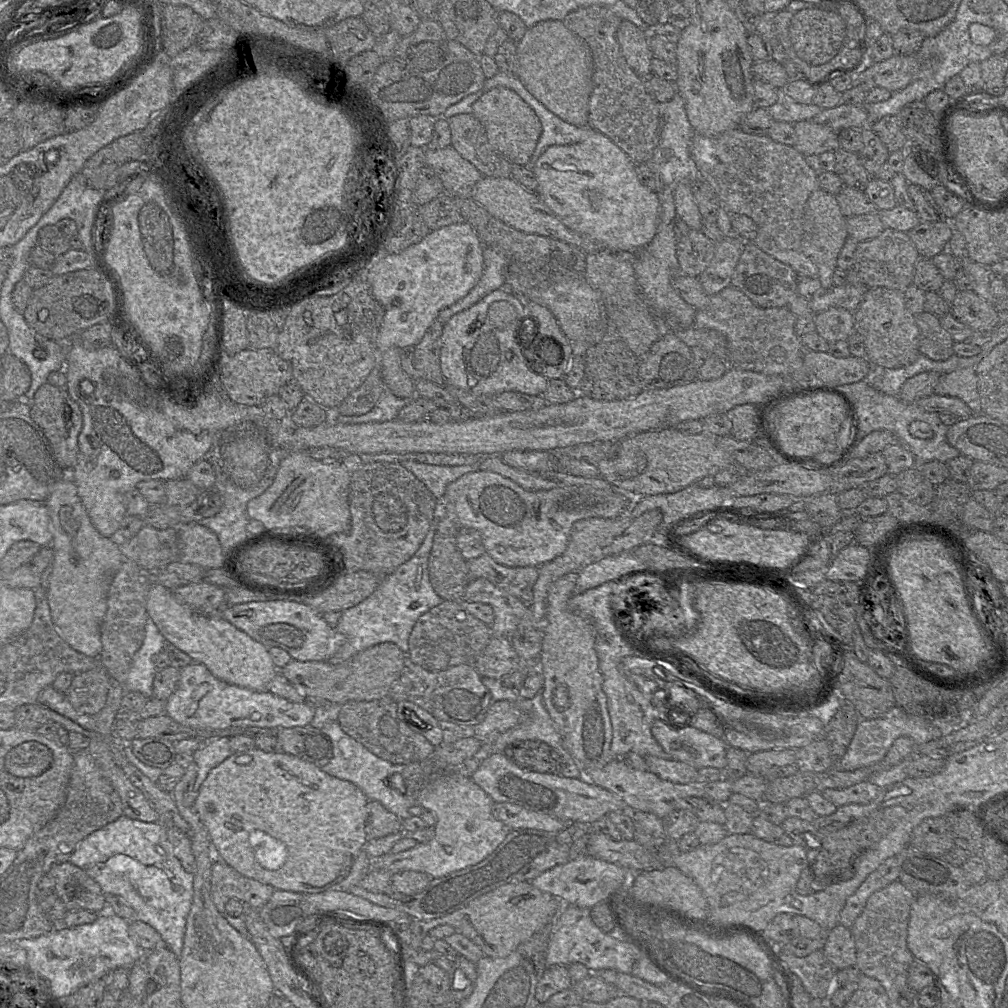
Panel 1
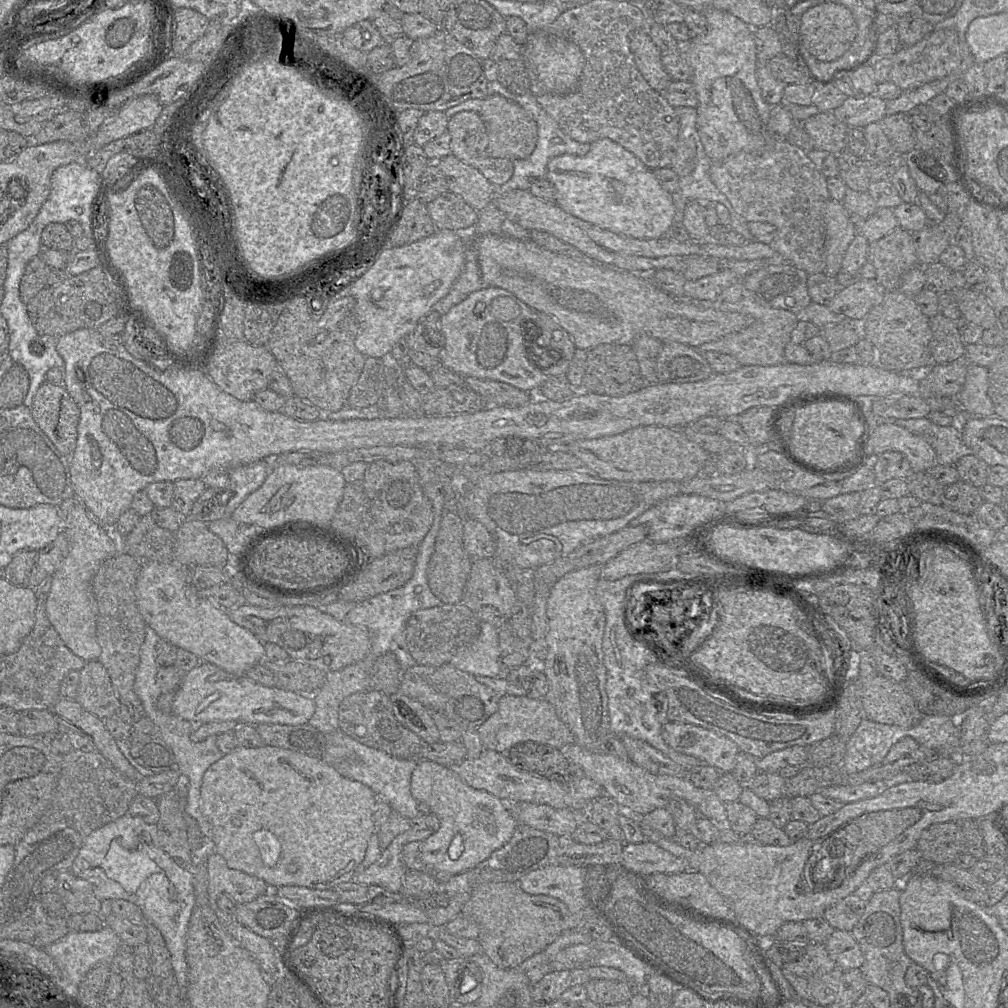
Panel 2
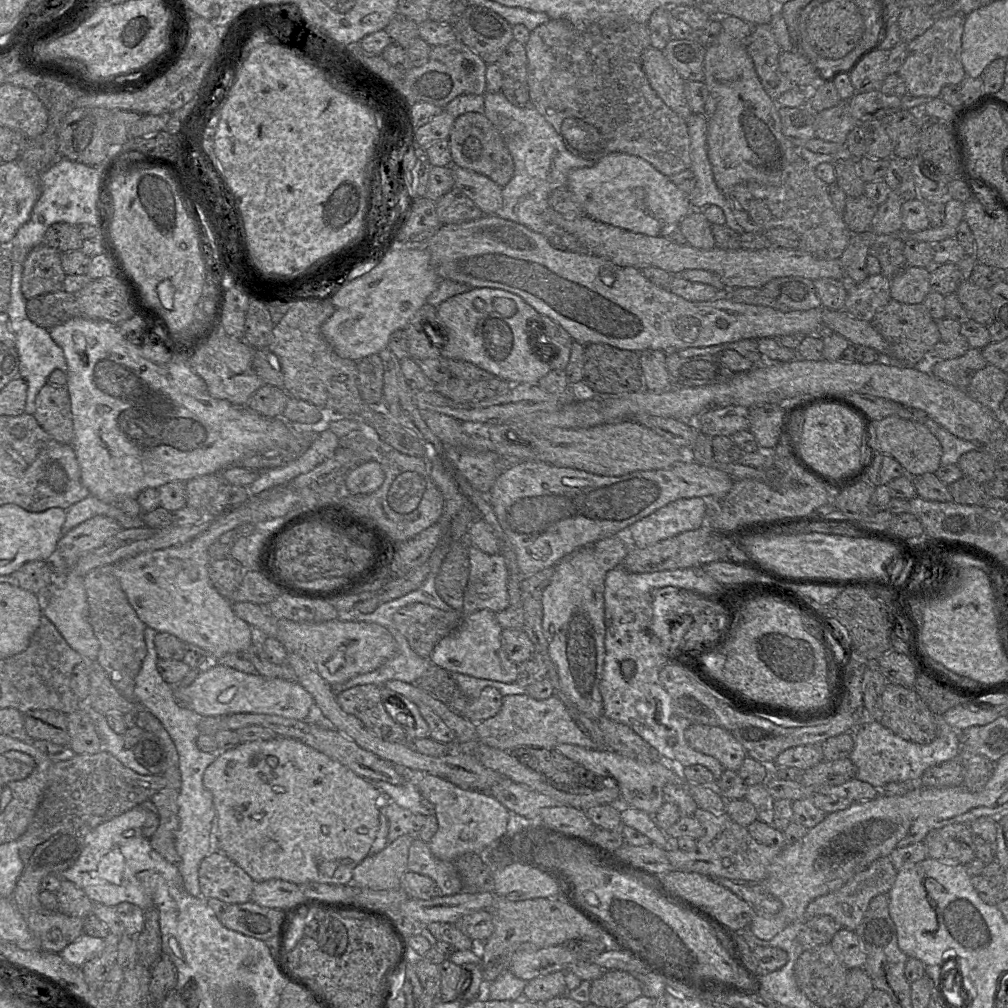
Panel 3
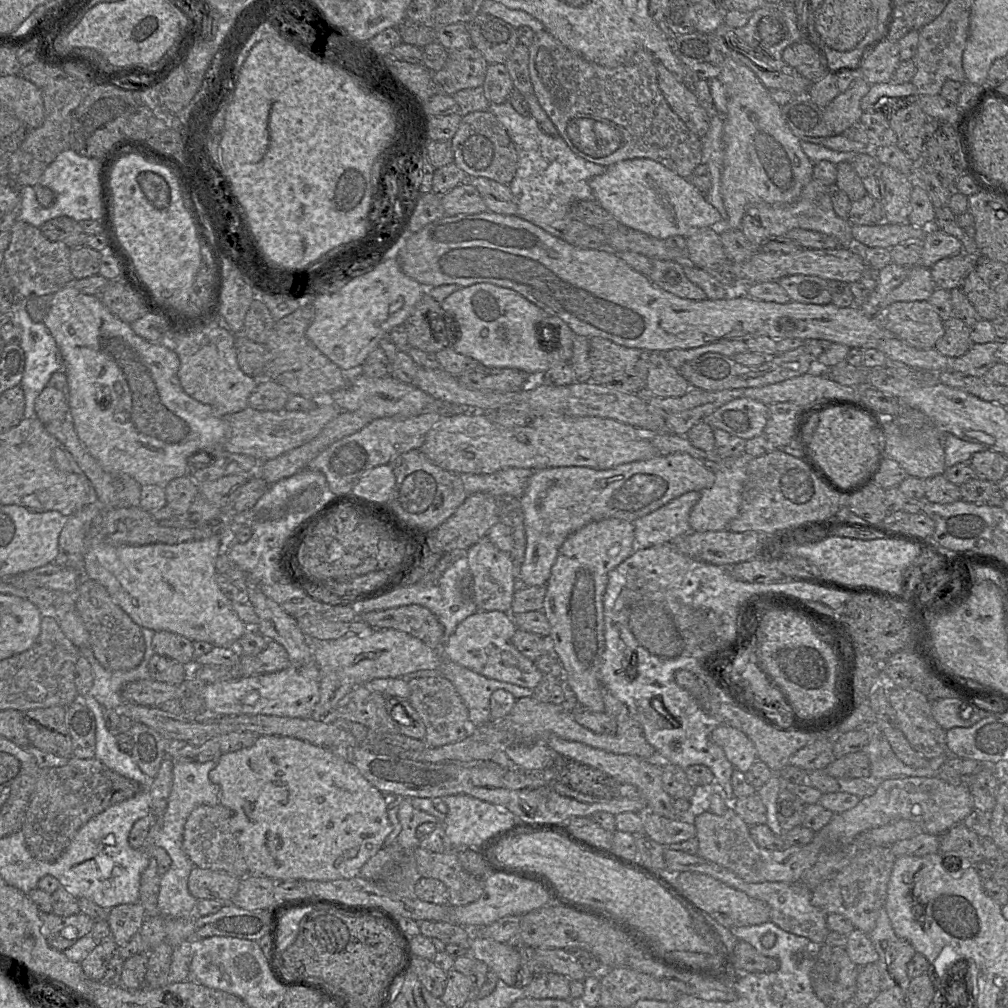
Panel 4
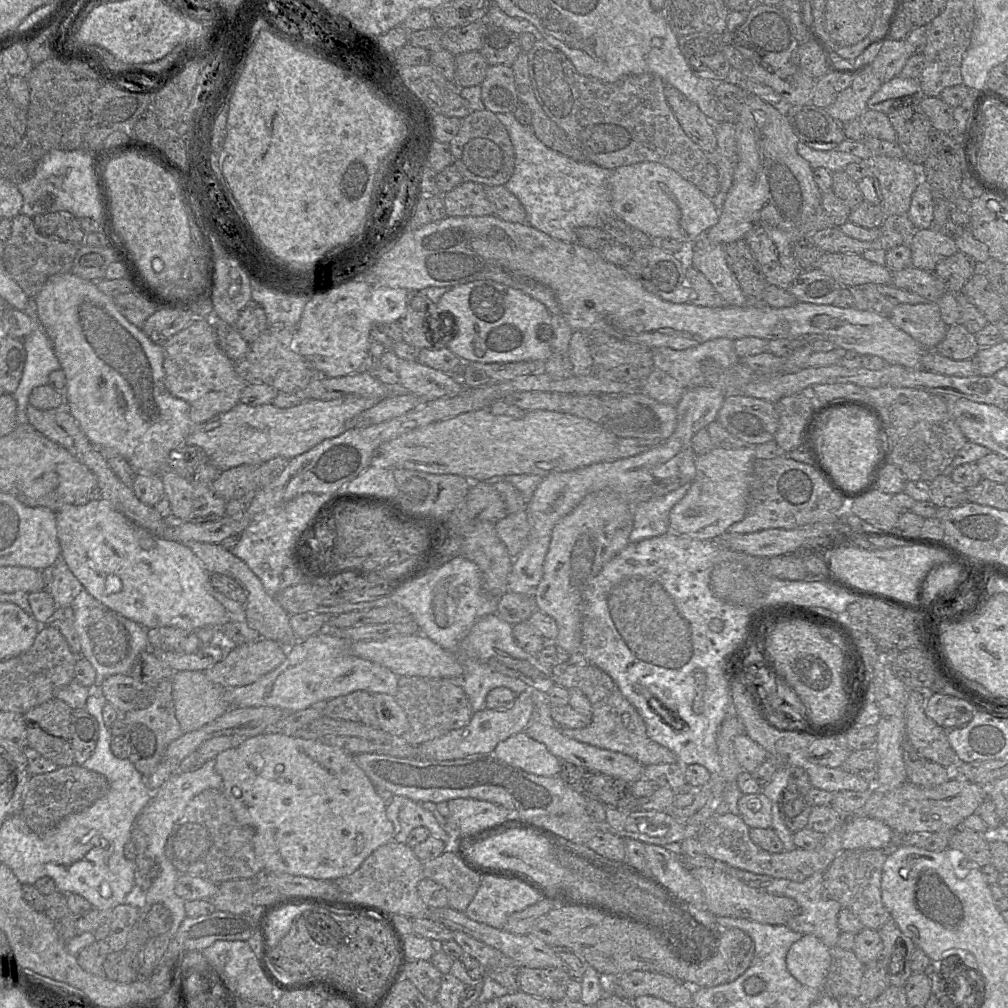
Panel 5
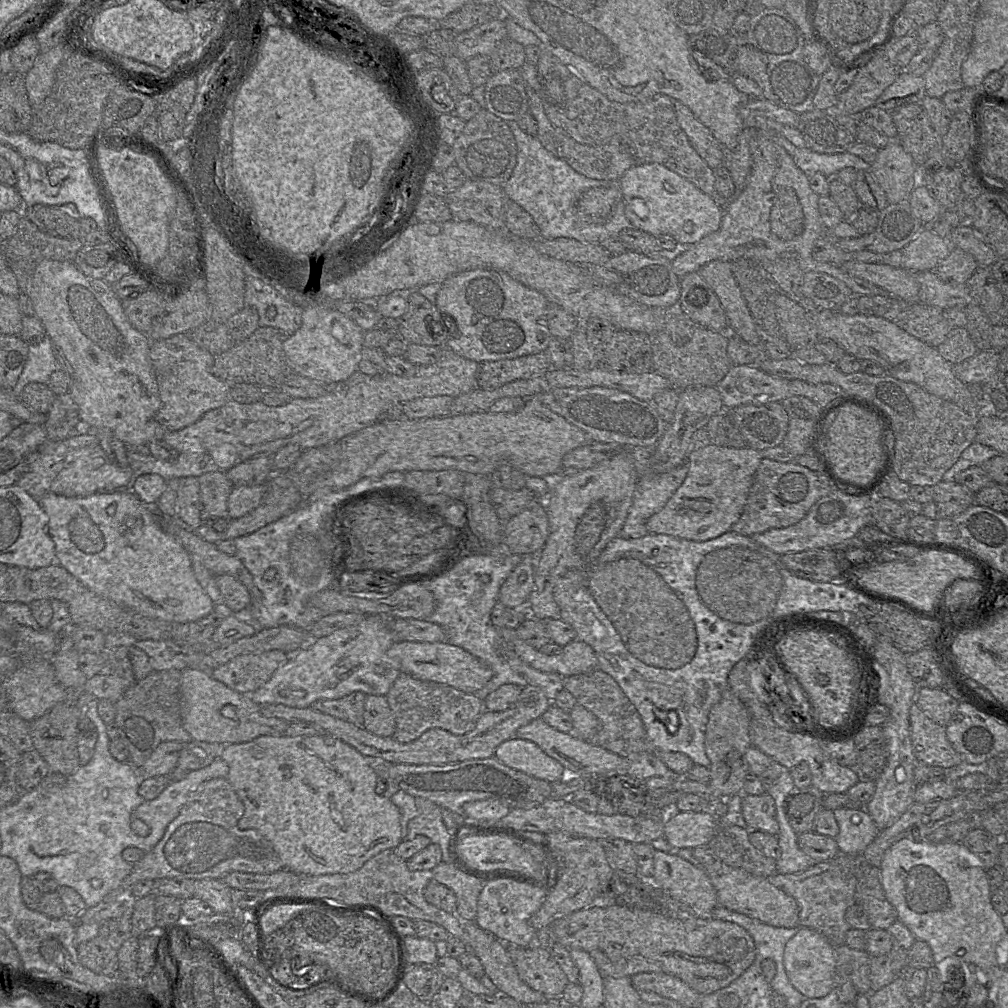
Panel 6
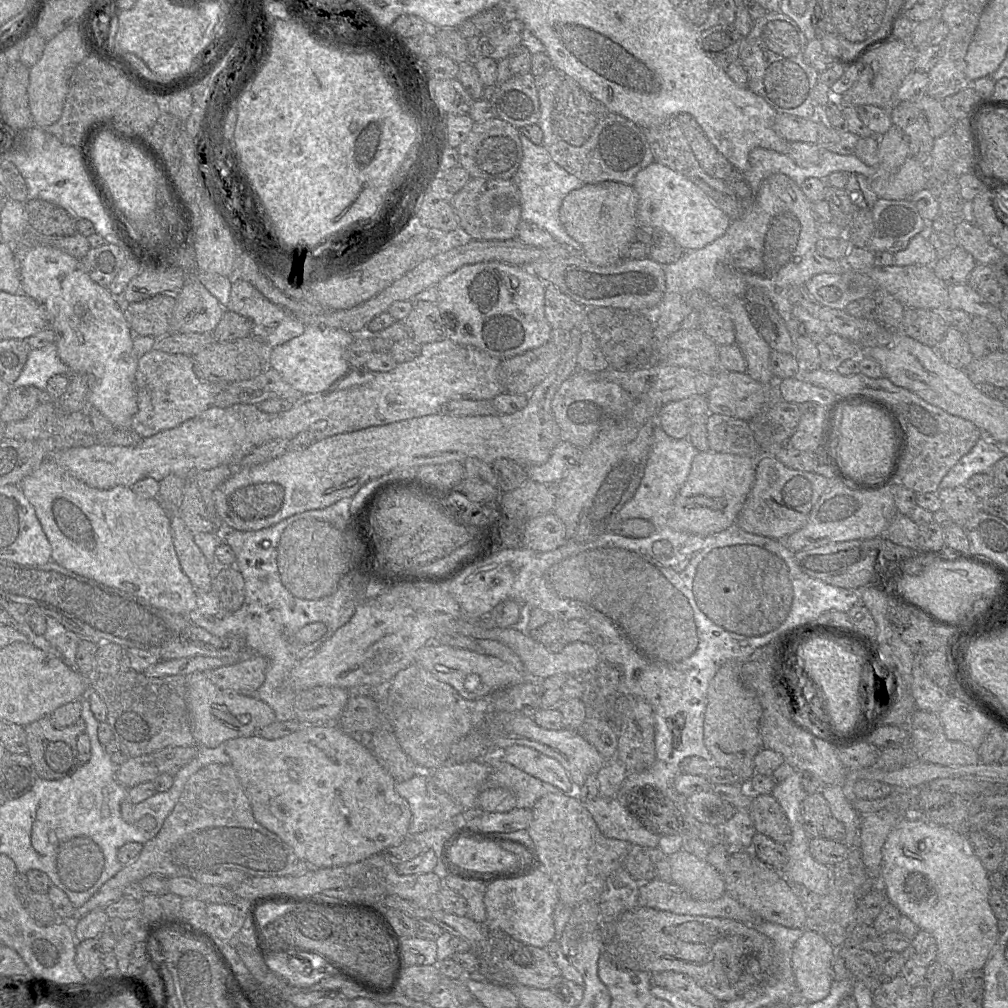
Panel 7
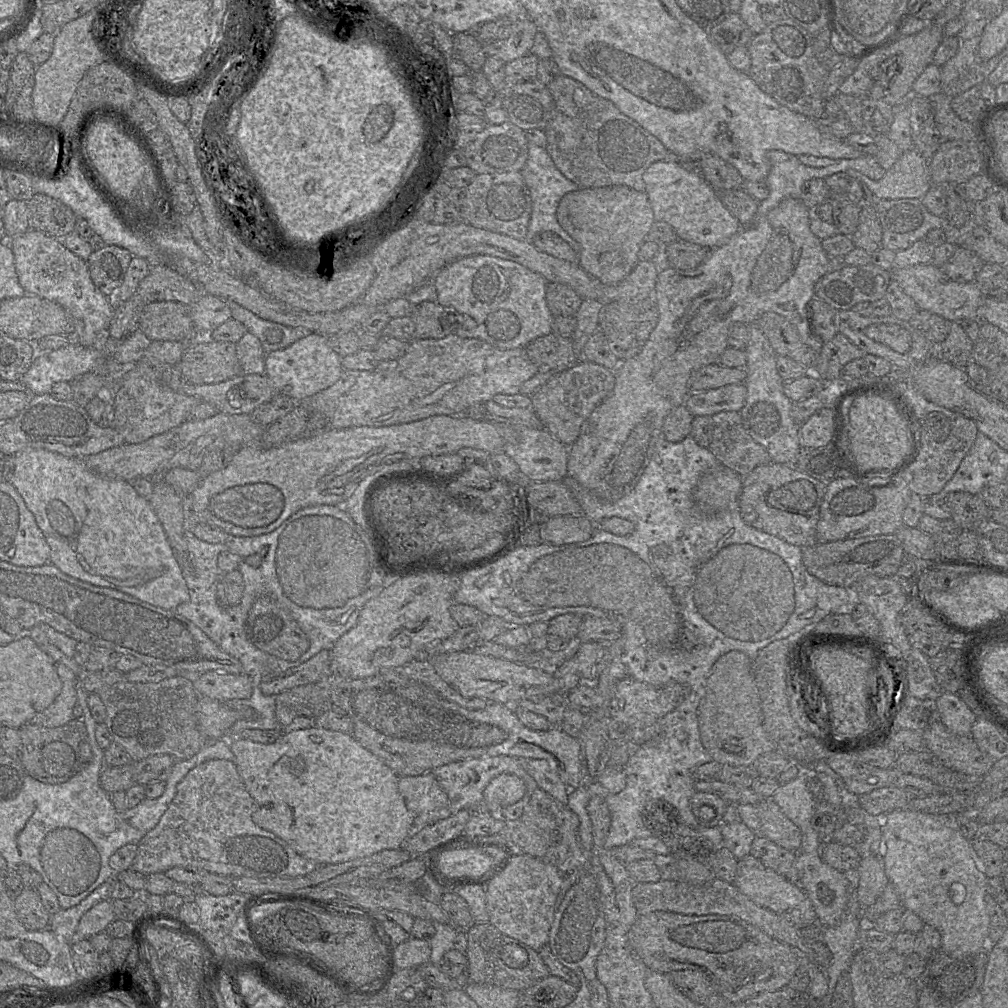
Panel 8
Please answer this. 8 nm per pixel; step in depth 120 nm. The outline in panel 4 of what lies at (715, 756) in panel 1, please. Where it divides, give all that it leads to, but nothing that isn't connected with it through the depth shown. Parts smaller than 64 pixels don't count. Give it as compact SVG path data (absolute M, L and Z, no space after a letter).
M720 724L711 732L711 740L719 745L735 769L746 772L758 760L753 742L739 729Z

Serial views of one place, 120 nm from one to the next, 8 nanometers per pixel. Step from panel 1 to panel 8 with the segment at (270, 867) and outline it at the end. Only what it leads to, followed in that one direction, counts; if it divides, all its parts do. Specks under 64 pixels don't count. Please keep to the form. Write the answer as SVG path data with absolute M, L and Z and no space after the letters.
M312 725L305 728L284 730L283 734L272 743L262 743L234 736L230 739L230 749L234 754L234 762L245 788L256 801L256 810L252 815L254 823L278 836L298 854L313 861L318 866L347 862L370 856L382 850L401 848L413 832L414 814L407 808L398 790L399 777L378 756L366 749L349 733Z

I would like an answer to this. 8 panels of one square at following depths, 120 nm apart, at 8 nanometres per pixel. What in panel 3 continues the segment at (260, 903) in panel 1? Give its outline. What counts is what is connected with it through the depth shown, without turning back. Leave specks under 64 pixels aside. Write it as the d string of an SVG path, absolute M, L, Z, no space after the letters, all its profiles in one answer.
M213 850L202 860L198 880L203 898L215 898L229 905L251 901L256 884L243 869L219 850Z

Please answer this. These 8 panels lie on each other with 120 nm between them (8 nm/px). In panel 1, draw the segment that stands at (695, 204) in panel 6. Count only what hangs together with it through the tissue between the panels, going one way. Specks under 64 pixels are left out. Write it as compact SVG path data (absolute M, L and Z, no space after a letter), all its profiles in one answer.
M594 130L583 142L547 148L532 169L538 182L535 193L568 228L599 241L608 251L637 253L656 234L660 203L657 193L638 180L636 166L612 140Z

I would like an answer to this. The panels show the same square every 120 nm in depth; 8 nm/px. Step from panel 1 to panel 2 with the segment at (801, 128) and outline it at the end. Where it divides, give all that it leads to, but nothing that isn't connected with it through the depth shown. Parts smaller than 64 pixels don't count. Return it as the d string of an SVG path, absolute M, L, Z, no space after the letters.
M820 111L806 119L801 126L812 139L814 149L836 156L846 149L850 126L839 121L833 111Z

